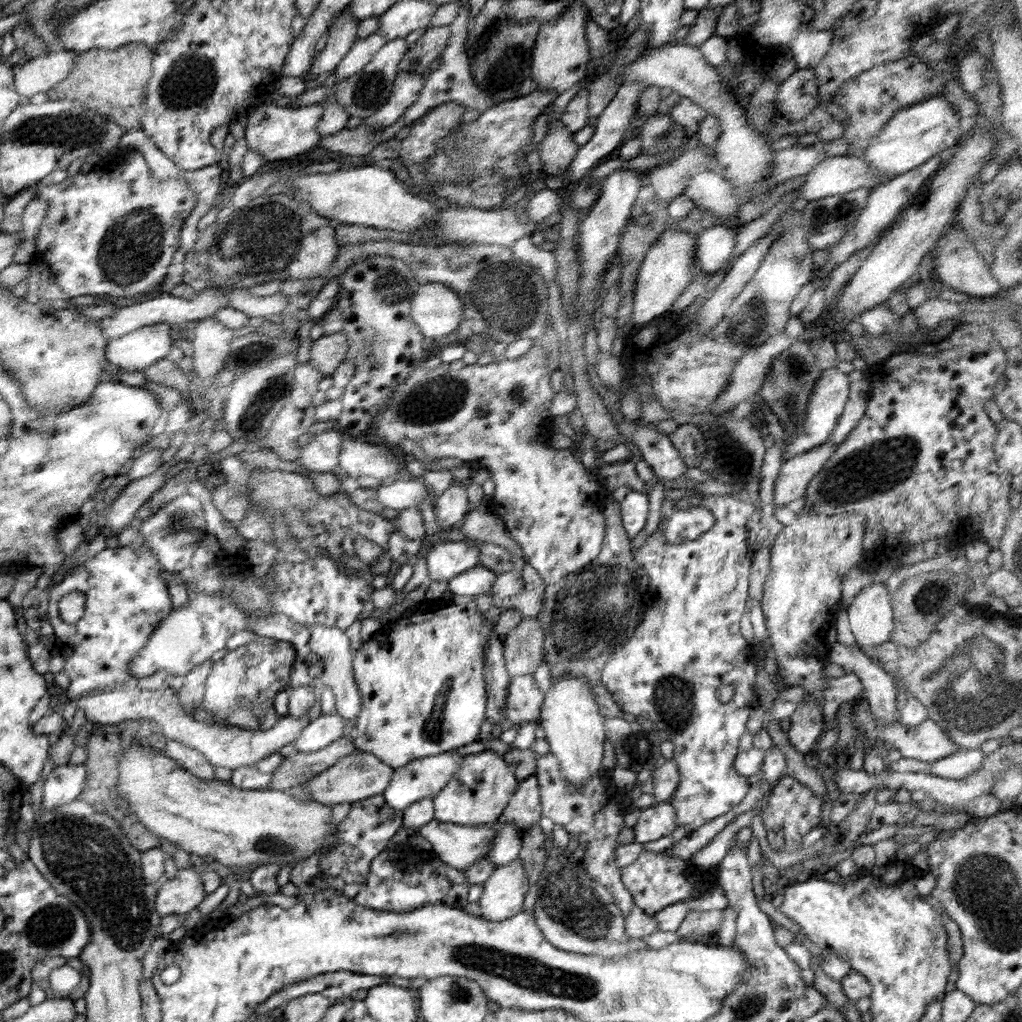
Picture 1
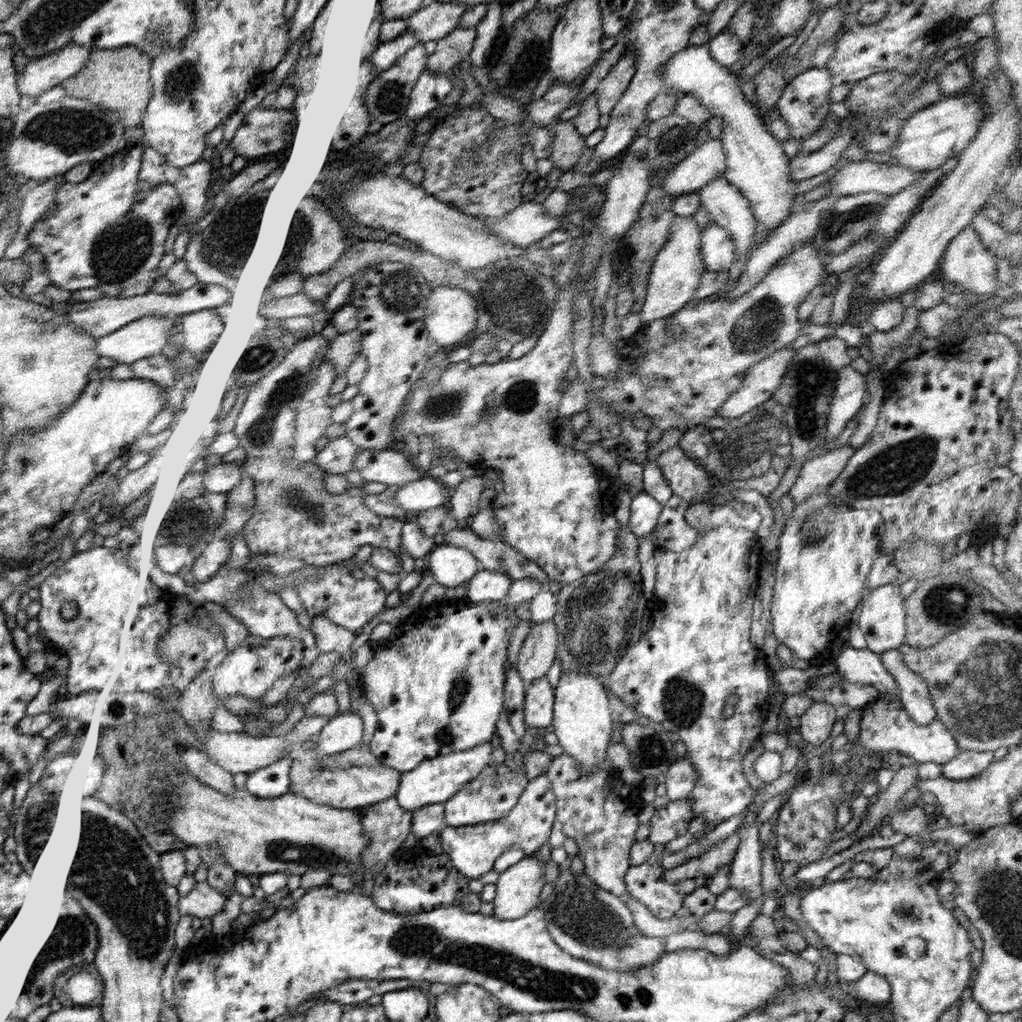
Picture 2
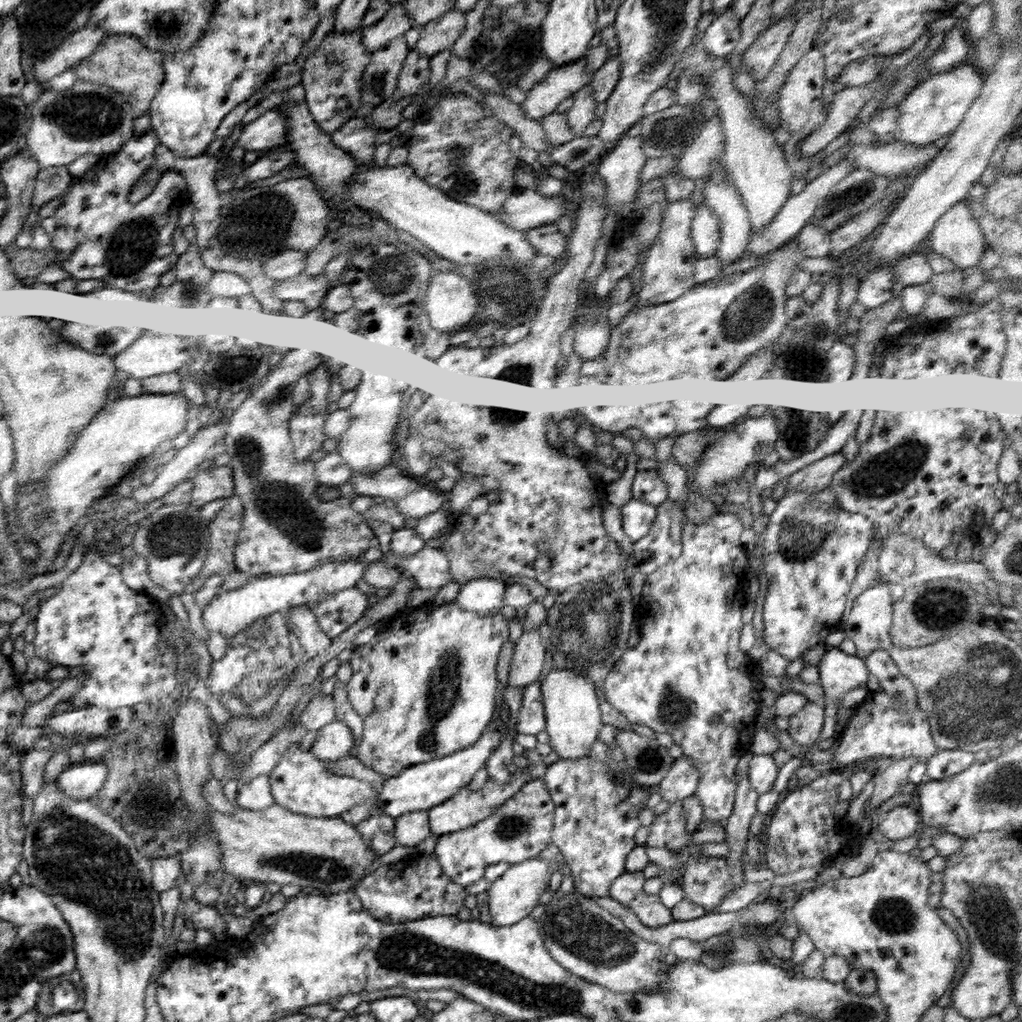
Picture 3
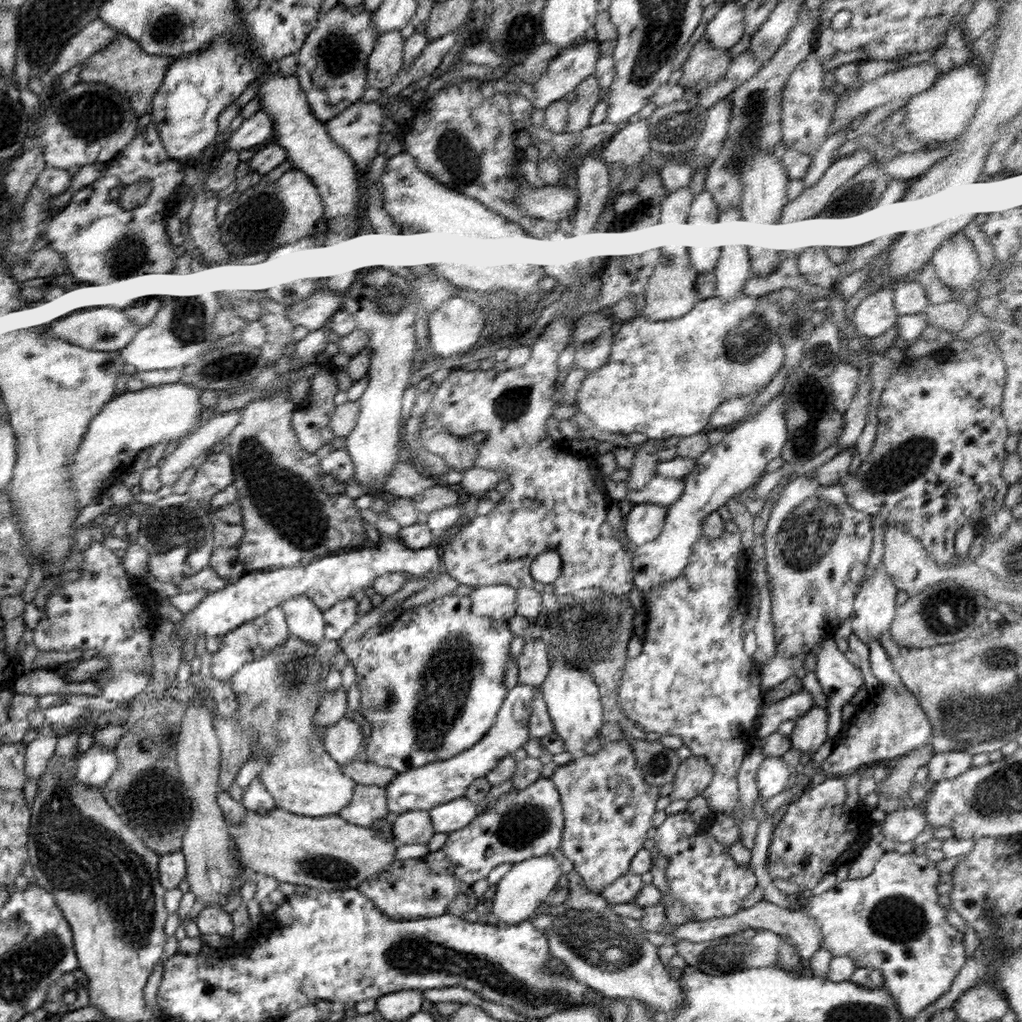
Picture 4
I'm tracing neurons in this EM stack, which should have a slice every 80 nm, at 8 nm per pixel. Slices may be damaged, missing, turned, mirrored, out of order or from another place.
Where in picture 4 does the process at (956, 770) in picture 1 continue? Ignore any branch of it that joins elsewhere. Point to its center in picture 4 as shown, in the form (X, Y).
(947, 765)

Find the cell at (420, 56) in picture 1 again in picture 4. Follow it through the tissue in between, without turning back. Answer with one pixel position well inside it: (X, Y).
(448, 16)

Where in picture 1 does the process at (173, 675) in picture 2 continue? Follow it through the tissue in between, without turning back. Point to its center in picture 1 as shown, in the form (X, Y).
(126, 601)

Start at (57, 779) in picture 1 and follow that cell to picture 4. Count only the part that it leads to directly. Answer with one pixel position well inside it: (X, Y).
(94, 768)

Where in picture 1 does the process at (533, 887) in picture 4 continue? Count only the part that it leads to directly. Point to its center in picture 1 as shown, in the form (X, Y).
(504, 893)

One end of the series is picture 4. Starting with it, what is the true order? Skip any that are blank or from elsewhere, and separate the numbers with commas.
4, 3, 2, 1

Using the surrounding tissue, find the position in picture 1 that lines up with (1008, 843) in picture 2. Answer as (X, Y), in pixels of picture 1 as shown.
(992, 837)

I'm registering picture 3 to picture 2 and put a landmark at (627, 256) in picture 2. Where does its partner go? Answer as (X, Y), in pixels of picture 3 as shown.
(621, 247)

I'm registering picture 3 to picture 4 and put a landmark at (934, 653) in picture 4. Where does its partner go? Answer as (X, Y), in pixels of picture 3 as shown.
(931, 649)

